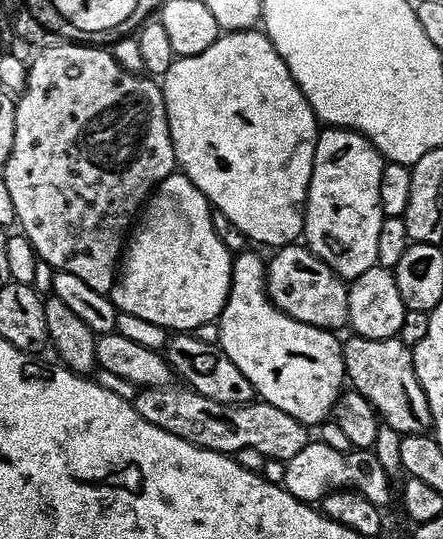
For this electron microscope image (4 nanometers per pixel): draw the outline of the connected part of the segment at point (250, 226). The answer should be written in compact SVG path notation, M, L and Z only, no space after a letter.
M259 29L233 30L221 33L219 38L206 48L206 52L198 52L194 56L177 57L175 62L162 76L164 91L164 107L168 113L168 131L172 137L172 147L176 153L176 165L196 187L203 192L205 198L215 209L221 210L240 231L245 239L261 242L264 246L279 248L295 243L301 237L304 229L304 207L308 201L308 185L312 179L312 161L316 151L316 136L318 133L318 119L310 108L304 93L298 88L294 76L290 76L290 68L282 60L282 56L269 40L268 35Z

